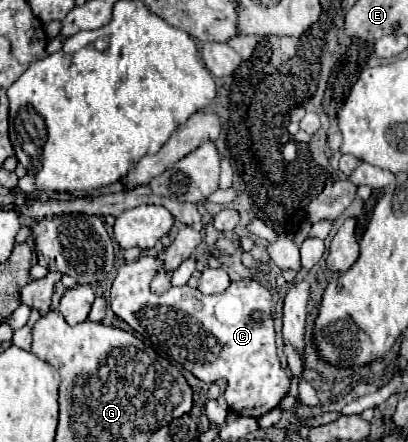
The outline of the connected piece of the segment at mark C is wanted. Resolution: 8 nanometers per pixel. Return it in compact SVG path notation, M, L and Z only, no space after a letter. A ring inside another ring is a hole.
M141 256L135 262L127 262L119 268L117 278L113 280L111 292L109 292L109 304L115 316L125 320L133 330L137 330L145 340L151 342L153 350L161 356L167 356L181 364L185 370L195 374L199 380L211 384L219 378L227 380L225 400L229 408L235 414L241 416L253 416L259 418L265 412L279 406L279 402L289 394L291 380L287 372L279 364L279 356L275 352L275 330L273 330L273 294L261 286L257 280L239 280L231 282L231 286L223 294L215 296L203 296L197 288L181 286L181 288L169 288L161 296L153 294L149 290L151 278L155 276L155 270L161 268L155 256Z

